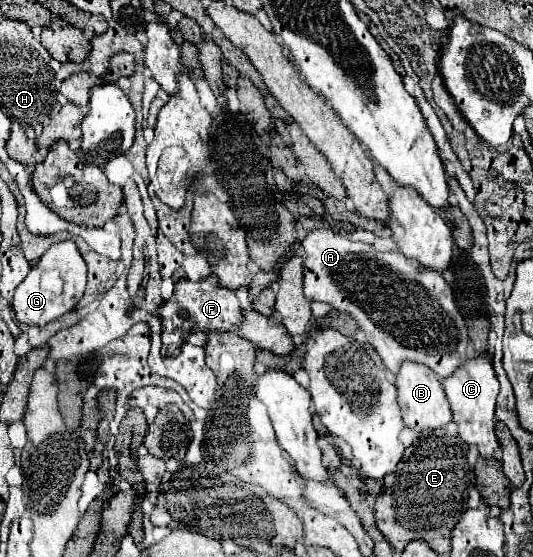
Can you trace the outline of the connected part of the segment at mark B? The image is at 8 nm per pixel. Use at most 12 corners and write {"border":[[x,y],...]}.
{"border":[[402,364],[396,376],[402,418],[414,432],[452,420],[430,368]]}

